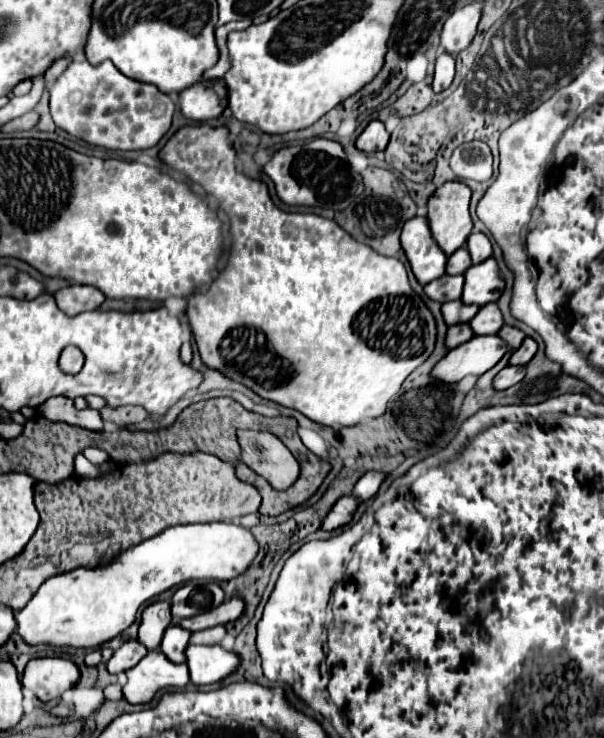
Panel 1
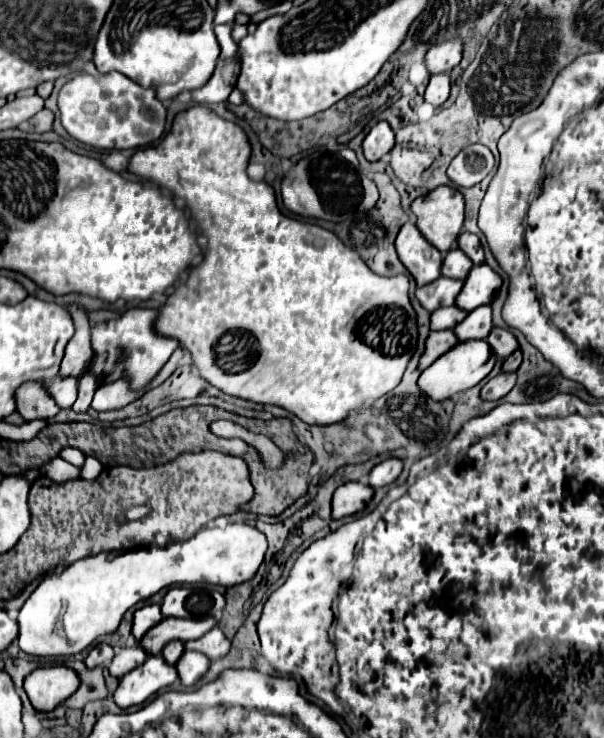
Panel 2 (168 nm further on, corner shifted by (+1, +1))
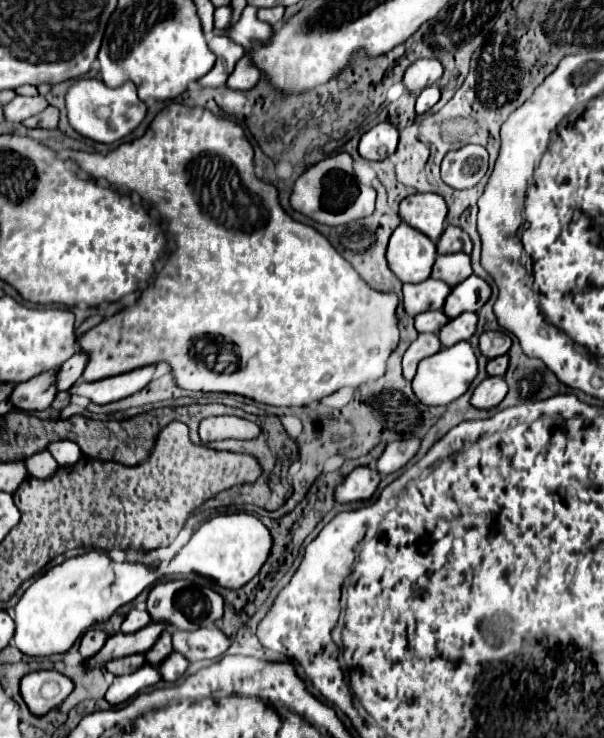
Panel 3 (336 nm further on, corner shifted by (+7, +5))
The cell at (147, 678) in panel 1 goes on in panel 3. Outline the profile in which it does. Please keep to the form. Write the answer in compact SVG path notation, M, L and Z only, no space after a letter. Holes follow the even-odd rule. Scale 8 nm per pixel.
M144 664L140 670L126 674L126 676L116 676L114 682L110 684L108 692L106 692L106 700L112 706L120 706L128 700L132 700L136 694L140 694L142 690L154 686L156 682L160 682L160 674L156 668L152 668L150 664Z

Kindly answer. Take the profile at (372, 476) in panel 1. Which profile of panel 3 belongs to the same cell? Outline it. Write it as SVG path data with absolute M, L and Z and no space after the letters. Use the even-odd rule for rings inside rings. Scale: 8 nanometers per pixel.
M410 438L410 440L402 440L402 442L392 442L386 446L384 454L380 456L376 470L380 474L390 474L400 470L402 466L406 466L416 452L420 450L420 438Z

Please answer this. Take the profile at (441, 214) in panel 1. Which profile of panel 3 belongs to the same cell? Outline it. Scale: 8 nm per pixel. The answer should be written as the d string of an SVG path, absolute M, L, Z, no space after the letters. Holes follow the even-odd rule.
M412 194L400 202L400 218L434 242L444 232L446 212L448 208L438 194Z

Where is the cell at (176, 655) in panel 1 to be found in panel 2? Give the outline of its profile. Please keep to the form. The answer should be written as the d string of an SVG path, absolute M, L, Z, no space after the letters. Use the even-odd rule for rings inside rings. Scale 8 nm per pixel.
M172 640L172 642L168 642L168 644L164 646L162 656L164 656L164 660L166 660L168 664L176 664L178 658L182 656L182 652L184 652L184 644L182 644L180 640Z

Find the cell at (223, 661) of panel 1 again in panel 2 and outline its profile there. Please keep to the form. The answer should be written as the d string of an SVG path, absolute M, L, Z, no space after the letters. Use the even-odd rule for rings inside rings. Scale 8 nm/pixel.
M186 650L176 664L176 670L184 686L194 686L208 672L208 668L210 668L210 658L194 650Z

